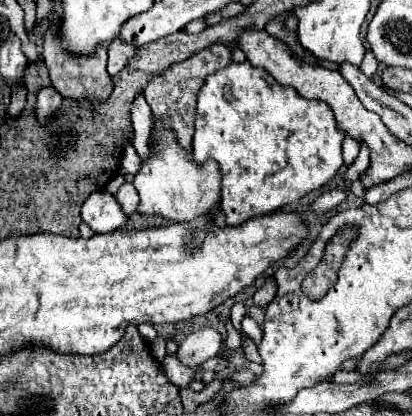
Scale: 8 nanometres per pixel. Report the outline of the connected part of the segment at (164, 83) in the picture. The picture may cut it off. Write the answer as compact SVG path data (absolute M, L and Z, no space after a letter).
M214 44L208 50L200 50L198 54L194 54L192 58L180 64L172 64L164 74L154 78L144 90L144 96L152 108L152 114L156 114L156 118L162 118L168 124L168 128L176 132L178 142L182 146L190 148L190 142L194 136L194 120L196 120L196 96L204 86L206 76L230 64L232 64L232 50L226 44Z

